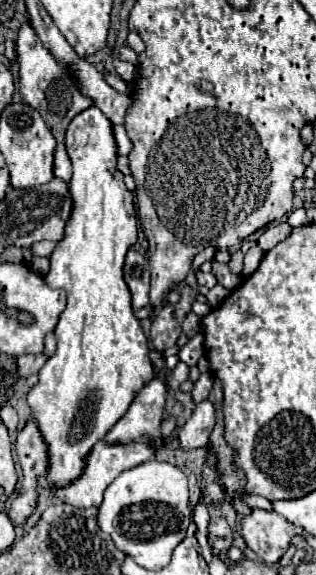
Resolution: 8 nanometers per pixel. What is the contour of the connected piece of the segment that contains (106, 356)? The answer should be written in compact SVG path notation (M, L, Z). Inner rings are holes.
M97 106L83 110L71 120L67 128L67 154L73 162L69 190L75 202L65 228L65 238L57 242L51 254L51 270L45 276L45 282L51 288L61 288L67 292L67 308L55 328L57 350L39 370L39 382L27 394L31 416L47 444L49 468L45 478L49 488L69 486L75 482L75 478L79 478L79 474L83 474L87 454L91 454L93 446L103 440L115 422L127 412L135 394L139 394L139 390L155 376L147 356L147 338L131 310L131 294L123 280L125 254L137 242L133 194L125 188L123 174L115 168L117 146L111 132L111 122Z

